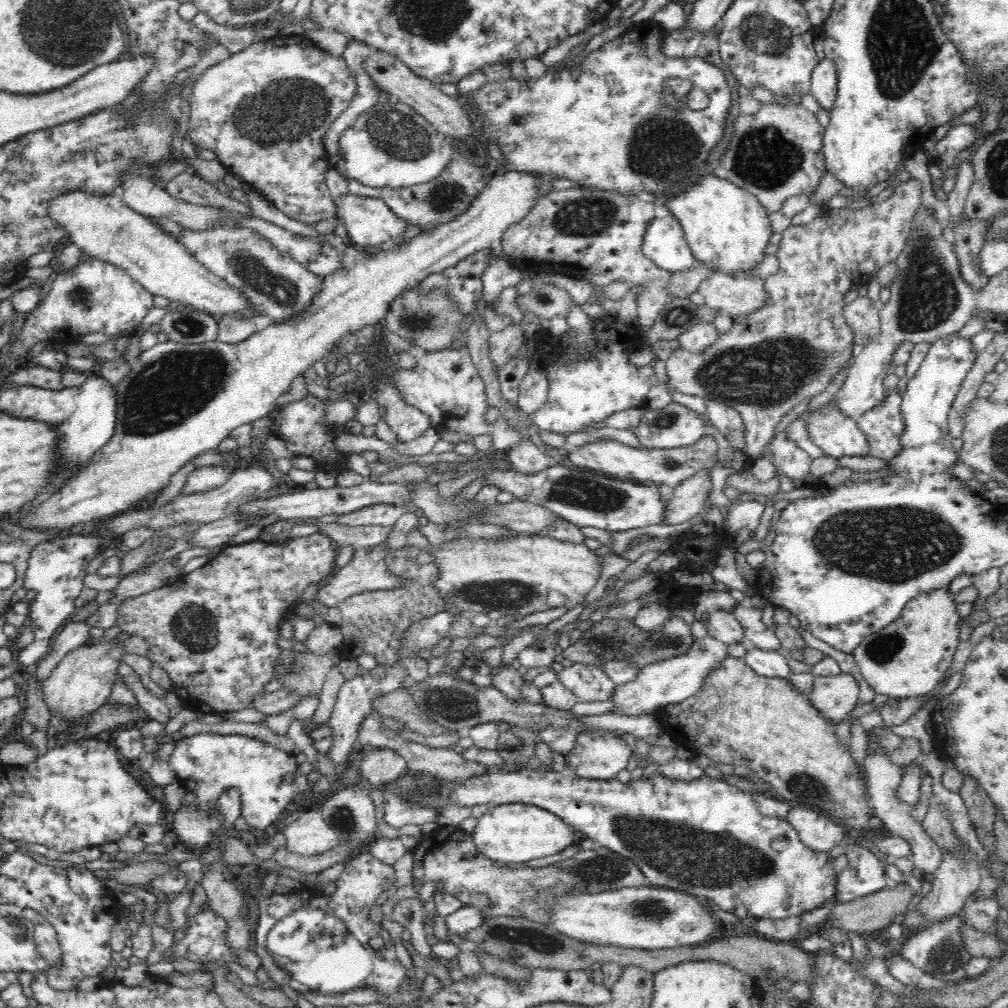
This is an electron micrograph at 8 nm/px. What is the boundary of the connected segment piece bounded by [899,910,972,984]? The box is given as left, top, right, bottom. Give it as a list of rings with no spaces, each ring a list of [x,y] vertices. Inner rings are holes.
[[[965,910],[944,921],[932,923],[929,927],[919,928],[899,942],[899,949],[906,960],[925,973],[949,982],[962,983],[969,976],[964,968],[972,958],[962,942],[960,927],[966,923]]]

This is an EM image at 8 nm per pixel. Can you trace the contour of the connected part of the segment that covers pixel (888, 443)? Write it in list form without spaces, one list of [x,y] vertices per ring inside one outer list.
[[[897,388],[890,389],[882,404],[857,417],[857,425],[866,436],[870,458],[884,458],[888,460],[902,451],[900,437],[904,432],[904,417],[900,405],[902,394]]]

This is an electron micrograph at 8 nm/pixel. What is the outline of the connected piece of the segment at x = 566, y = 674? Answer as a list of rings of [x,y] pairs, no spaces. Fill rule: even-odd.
[[[574,663],[557,674],[559,680],[568,690],[571,690],[580,702],[603,701],[612,698],[616,684],[603,670],[592,664]]]

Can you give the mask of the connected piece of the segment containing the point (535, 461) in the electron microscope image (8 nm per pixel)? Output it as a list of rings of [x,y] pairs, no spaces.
[[[525,439],[520,444],[508,450],[511,468],[522,474],[534,474],[548,468],[548,457],[544,450],[537,447],[532,441]]]

